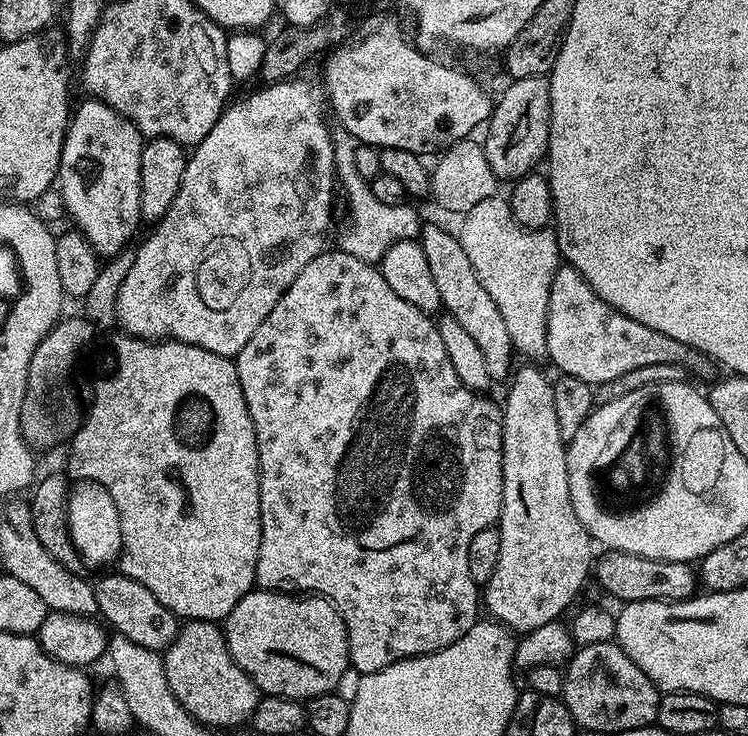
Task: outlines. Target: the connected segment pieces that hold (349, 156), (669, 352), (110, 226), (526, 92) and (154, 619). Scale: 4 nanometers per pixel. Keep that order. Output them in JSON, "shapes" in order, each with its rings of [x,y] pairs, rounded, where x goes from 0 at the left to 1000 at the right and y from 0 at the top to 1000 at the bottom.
{"shapes":[[[[453,168],[445,170],[444,192],[447,193],[447,217],[449,240],[453,254],[460,255],[463,274],[465,277],[465,304],[455,323],[456,341],[469,345],[492,359],[507,357],[520,336],[532,327],[555,325],[561,319],[564,298],[547,276],[517,279],[501,269],[493,246],[484,242],[473,221],[473,211],[480,201],[480,192]]],[[[749,361],[743,365],[739,383],[735,385],[733,425],[730,427],[730,470],[731,488],[738,488],[738,495],[745,507],[778,514],[778,519],[789,523],[809,522],[821,514],[830,512],[845,503],[854,503],[858,497],[876,497],[878,492],[886,495],[916,495],[924,497],[936,492],[936,505],[947,511],[955,501],[951,488],[939,488],[934,478],[921,473],[918,467],[906,465],[901,459],[890,459],[890,454],[880,454],[880,448],[869,448],[869,443],[858,443],[842,432],[837,432],[829,424],[822,424],[773,372],[773,367],[758,361]]],[[[116,133],[107,143],[100,143],[99,151],[94,158],[94,167],[88,175],[86,183],[86,204],[83,207],[83,215],[80,216],[80,236],[78,240],[78,257],[80,255],[80,266],[86,270],[86,283],[96,292],[95,302],[103,311],[111,315],[114,323],[116,323],[135,349],[143,351],[147,348],[155,348],[158,344],[167,341],[172,336],[171,332],[176,326],[176,319],[182,315],[182,308],[190,304],[190,295],[187,291],[187,232],[190,231],[190,204],[193,202],[193,190],[190,189],[187,179],[182,175],[175,166],[171,164],[167,158],[154,152],[150,145],[139,136],[131,136],[127,133]]],[[[726,103],[719,106],[698,106],[684,109],[680,120],[662,137],[658,156],[650,170],[652,186],[644,190],[648,215],[659,231],[659,236],[670,246],[689,247],[697,239],[705,239],[718,227],[717,221],[729,216],[733,204],[733,162],[735,160],[735,122],[733,110]]],[[[164,780],[154,781],[139,783],[134,789],[127,789],[132,836],[140,837],[138,841],[151,860],[174,867],[174,872],[182,872],[201,886],[218,887],[235,871],[238,838],[222,829],[222,823],[217,823],[217,818],[211,818],[211,813],[206,813],[206,807],[195,802],[195,796]]]]}

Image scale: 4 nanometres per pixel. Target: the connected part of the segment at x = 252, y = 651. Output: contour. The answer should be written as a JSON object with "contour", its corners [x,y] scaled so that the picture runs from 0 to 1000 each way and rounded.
{"contour":[[[338,802],[332,804],[321,814],[318,823],[313,823],[310,833],[299,838],[297,844],[299,875],[305,880],[310,901],[317,902],[340,925],[349,942],[360,946],[374,946],[378,951],[410,954],[422,946],[436,946],[448,942],[456,933],[460,913],[468,905],[465,899],[465,855],[460,852],[460,842],[451,834],[449,827],[444,825],[440,817],[421,807],[390,807],[396,810],[384,810],[385,807],[380,802]]]}

